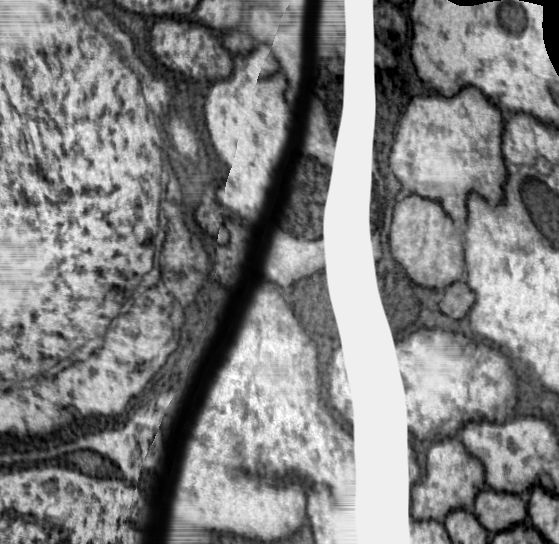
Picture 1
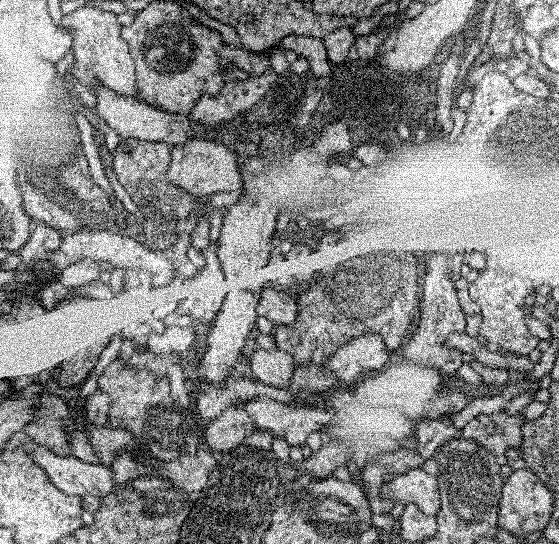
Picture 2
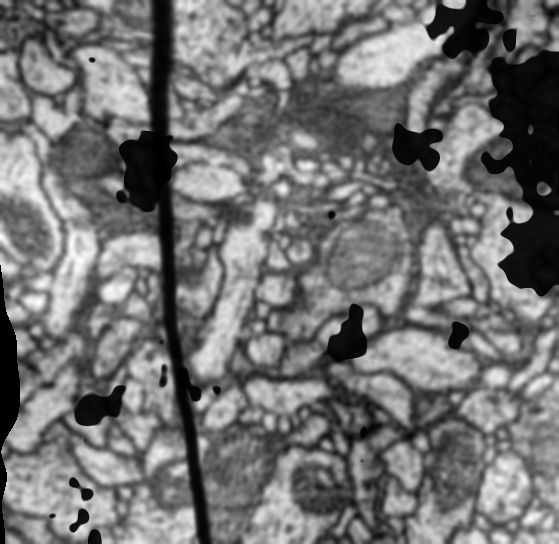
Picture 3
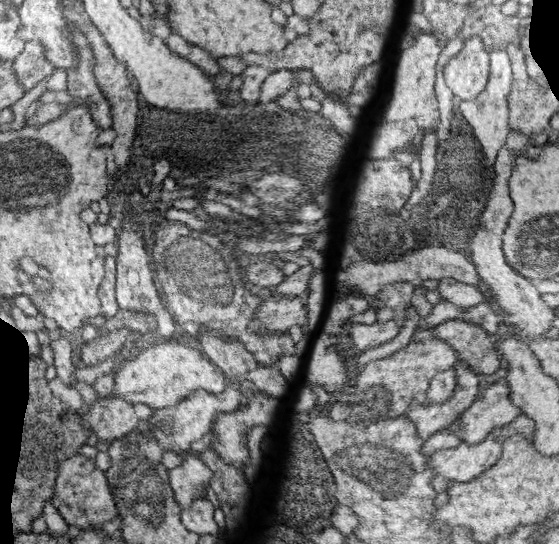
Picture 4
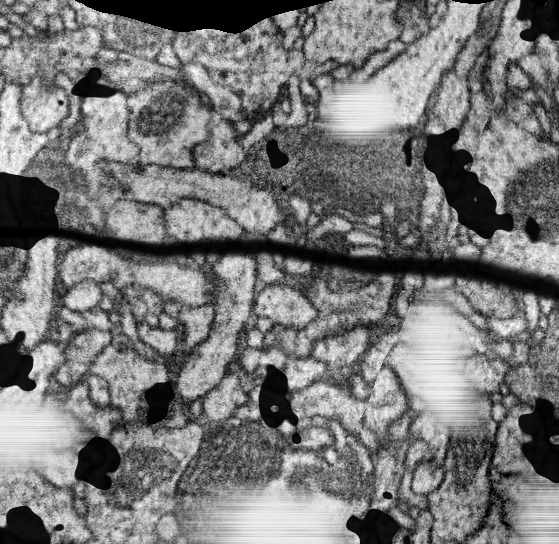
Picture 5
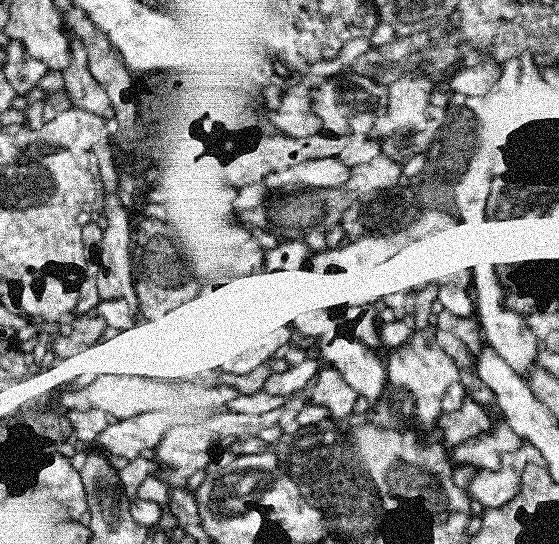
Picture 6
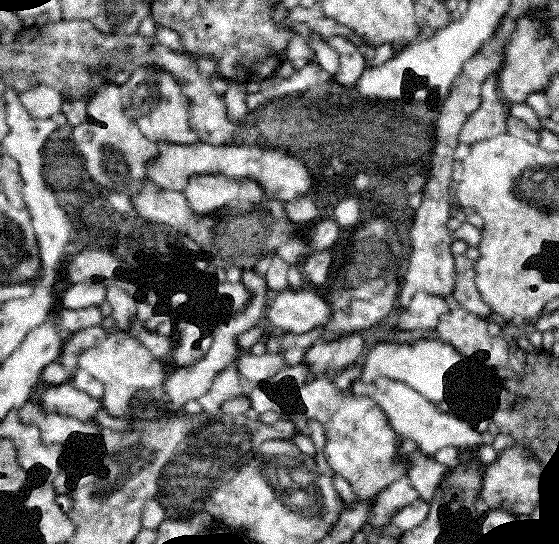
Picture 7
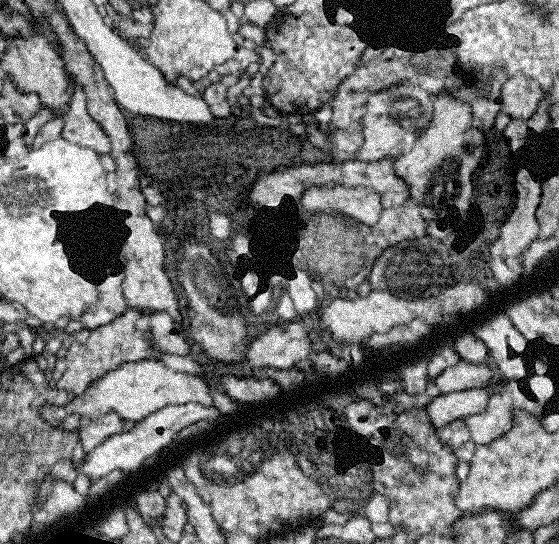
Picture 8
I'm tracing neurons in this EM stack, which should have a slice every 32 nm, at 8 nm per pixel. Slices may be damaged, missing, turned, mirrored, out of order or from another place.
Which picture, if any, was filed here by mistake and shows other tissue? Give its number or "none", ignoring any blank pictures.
1

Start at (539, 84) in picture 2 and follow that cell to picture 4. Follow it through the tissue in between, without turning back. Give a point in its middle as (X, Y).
(46, 112)

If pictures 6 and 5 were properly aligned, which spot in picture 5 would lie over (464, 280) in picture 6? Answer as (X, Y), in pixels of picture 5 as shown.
(68, 278)

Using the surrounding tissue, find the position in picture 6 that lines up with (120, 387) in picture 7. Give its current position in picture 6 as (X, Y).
(424, 394)

